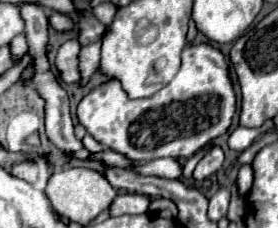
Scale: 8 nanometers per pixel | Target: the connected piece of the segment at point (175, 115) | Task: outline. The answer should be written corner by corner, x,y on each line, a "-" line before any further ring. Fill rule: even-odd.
187,45
181,55
181,71
177,77
165,85
161,91
157,91
153,97
143,97
143,99
131,99
123,89
117,79
109,79
89,91
79,107
77,107
77,117
79,123
93,135
101,145
107,149
113,149
131,161
151,161
157,157
193,157
197,151
201,151
207,143
213,139
229,133
229,127
233,123
235,111
237,111
237,95
233,87
233,79
229,75
229,61
227,57
207,45

